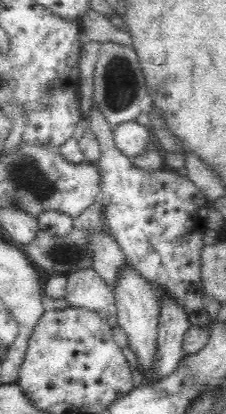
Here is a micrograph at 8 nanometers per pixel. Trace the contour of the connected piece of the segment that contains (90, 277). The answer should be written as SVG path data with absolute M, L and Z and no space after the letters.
M92 268L67 273L66 292L69 306L98 313L112 328L118 325L114 289Z

